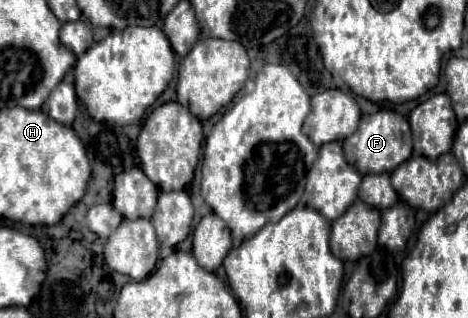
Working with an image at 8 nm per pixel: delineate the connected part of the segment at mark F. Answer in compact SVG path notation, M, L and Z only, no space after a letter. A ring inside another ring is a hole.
M377 111L373 115L363 115L359 129L343 141L345 159L361 175L369 173L391 173L397 165L411 157L411 129L409 121L397 111Z

